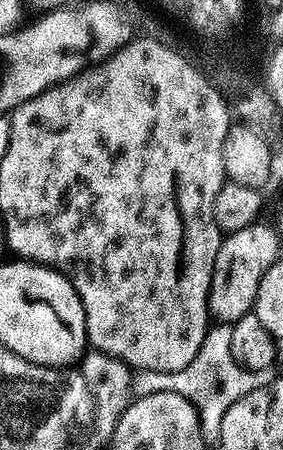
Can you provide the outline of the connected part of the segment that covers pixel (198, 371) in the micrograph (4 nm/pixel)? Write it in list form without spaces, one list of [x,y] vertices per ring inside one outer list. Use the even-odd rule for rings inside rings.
[[[216,324],[208,331],[208,335],[202,340],[202,348],[198,348],[198,356],[186,364],[178,372],[154,372],[142,370],[133,373],[132,393],[153,394],[154,392],[174,392],[190,402],[200,417],[200,428],[205,432],[219,431],[222,424],[222,416],[242,396],[254,392],[262,385],[262,374],[259,370],[244,370],[230,356],[230,332],[231,325]]]

